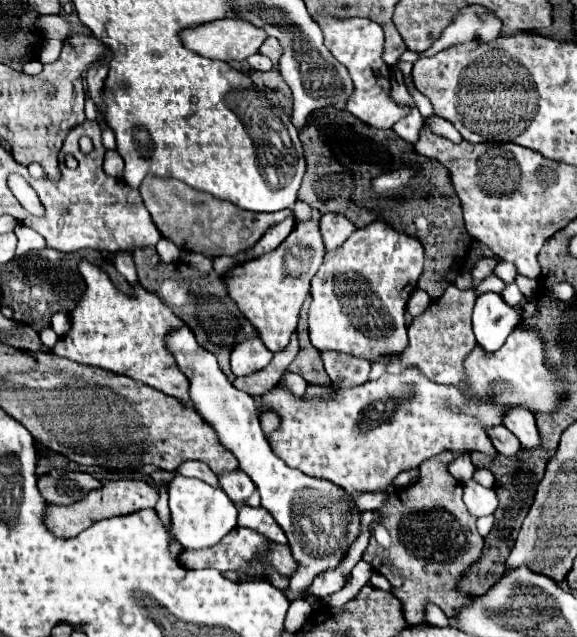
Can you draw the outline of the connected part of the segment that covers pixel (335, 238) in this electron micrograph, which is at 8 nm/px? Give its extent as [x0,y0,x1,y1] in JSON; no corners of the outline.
[321,214,355,250]

